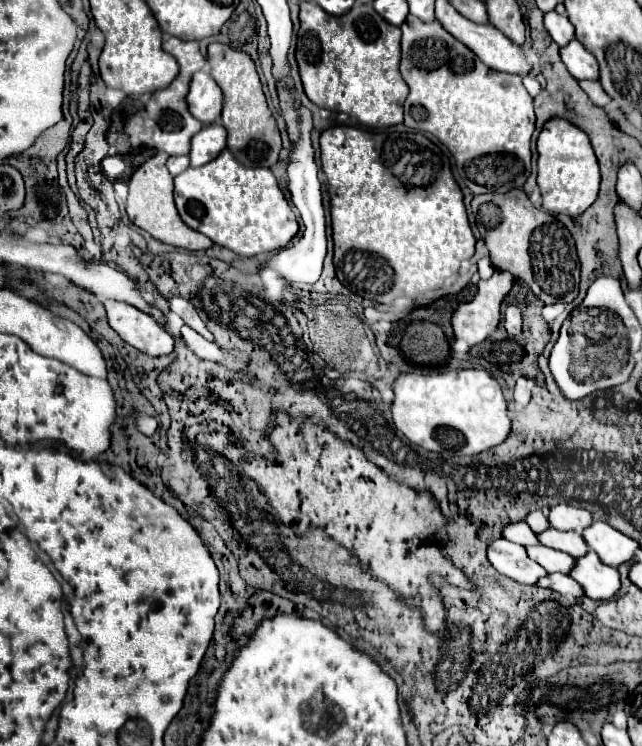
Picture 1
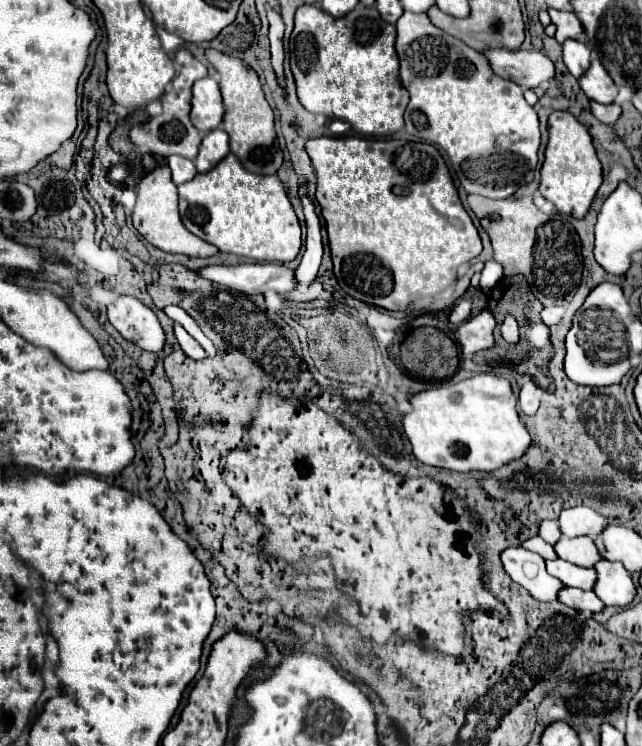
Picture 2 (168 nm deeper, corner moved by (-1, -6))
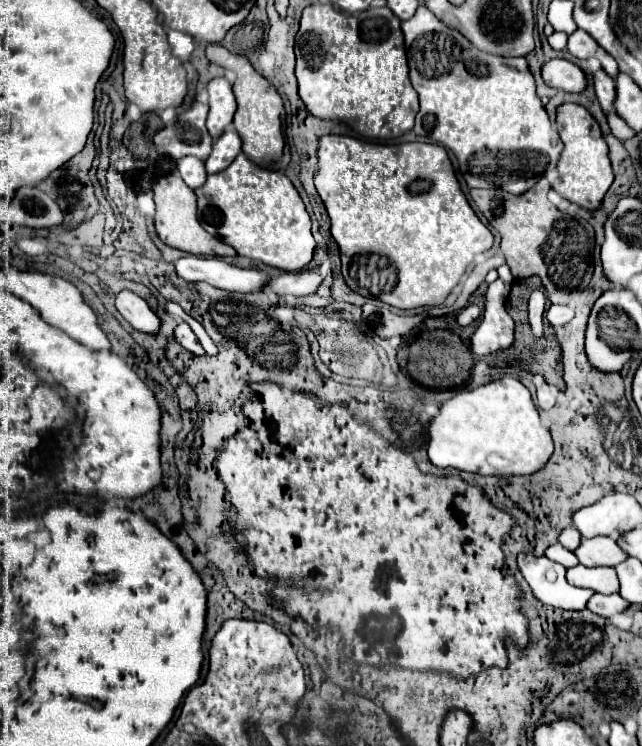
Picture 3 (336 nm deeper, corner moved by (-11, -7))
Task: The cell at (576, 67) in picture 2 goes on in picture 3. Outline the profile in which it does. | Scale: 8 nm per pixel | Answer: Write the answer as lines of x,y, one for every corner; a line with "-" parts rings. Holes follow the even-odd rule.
604,70
594,72
594,88
596,88
596,96
600,100
600,106
602,106
604,114
614,112
612,110
612,102
616,98
616,88
614,86
616,86
614,80

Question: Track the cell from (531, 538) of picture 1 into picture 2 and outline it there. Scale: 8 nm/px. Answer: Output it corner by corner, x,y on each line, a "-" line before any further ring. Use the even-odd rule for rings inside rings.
532,537
532,539
524,541
524,543
522,543
522,547
524,547
524,549
528,549
528,551
538,553
538,555
540,555
540,557
544,557
544,559
556,559
556,553
554,553
552,545
548,545
546,541
542,541
540,537

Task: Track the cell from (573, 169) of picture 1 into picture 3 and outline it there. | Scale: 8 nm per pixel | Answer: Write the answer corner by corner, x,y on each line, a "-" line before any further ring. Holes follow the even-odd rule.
562,104
556,110
556,130
560,134
560,140
564,142
564,150
558,160
560,178
554,182
552,188
566,200
586,210
596,210
614,180
612,166
608,160
608,146
602,138
600,126
584,106

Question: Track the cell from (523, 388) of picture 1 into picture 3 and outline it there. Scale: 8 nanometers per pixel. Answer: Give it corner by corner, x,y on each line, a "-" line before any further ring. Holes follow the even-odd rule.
536,378
536,402
538,402
538,408
542,410
548,410
554,406
556,402
556,388
546,384
542,378

